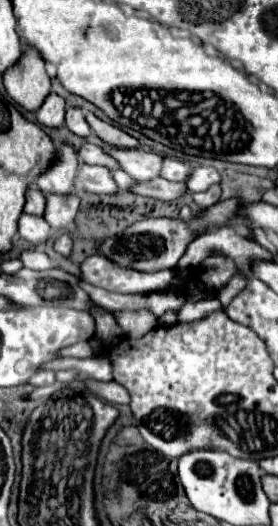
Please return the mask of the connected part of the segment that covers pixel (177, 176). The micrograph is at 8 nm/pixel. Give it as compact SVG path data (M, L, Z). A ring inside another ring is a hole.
M164 158L164 166L162 166L162 178L166 180L188 180L192 174L192 168L178 162L178 160L172 160L172 158Z

